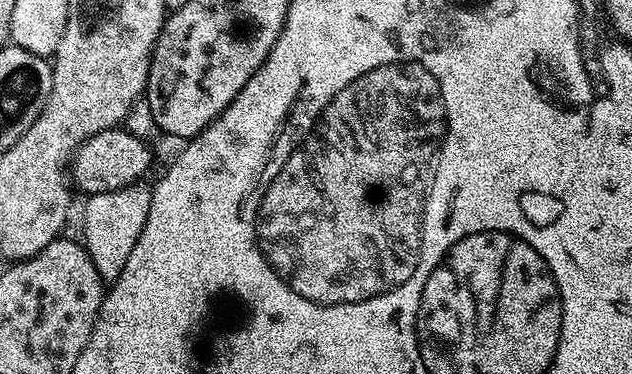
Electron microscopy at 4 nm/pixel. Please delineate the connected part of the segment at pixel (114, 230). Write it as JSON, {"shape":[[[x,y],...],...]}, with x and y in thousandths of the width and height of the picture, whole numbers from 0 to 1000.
{"shape":[[[217,492],[180,513],[147,519],[138,532],[130,655],[139,671],[149,717],[155,717],[158,741],[166,749],[182,749],[193,727],[193,717],[199,717],[206,671],[210,668],[212,652],[218,652],[225,599],[231,599],[231,578],[237,578],[241,497],[228,495]]]}

